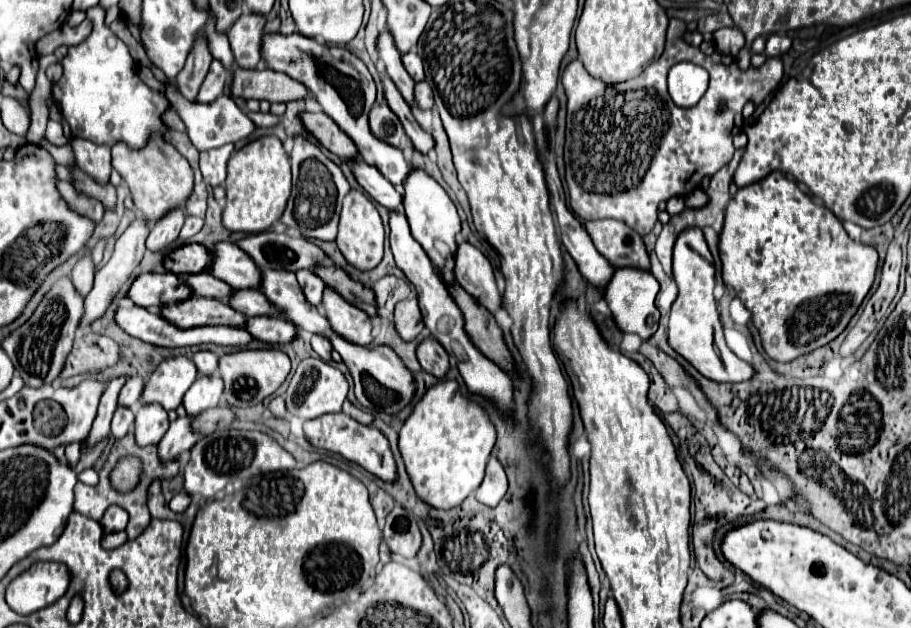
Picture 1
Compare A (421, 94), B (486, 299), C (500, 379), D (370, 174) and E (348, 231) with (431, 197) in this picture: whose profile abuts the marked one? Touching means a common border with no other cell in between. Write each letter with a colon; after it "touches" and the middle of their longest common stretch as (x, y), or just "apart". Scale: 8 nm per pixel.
A: apart
B: touches (453, 259)
C: touches (417, 240)
D: touches (401, 198)
E: apart

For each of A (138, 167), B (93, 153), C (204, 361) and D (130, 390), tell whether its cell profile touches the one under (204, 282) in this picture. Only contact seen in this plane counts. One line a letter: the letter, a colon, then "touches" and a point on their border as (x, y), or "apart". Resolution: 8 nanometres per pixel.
A: apart
B: apart
C: apart
D: apart

